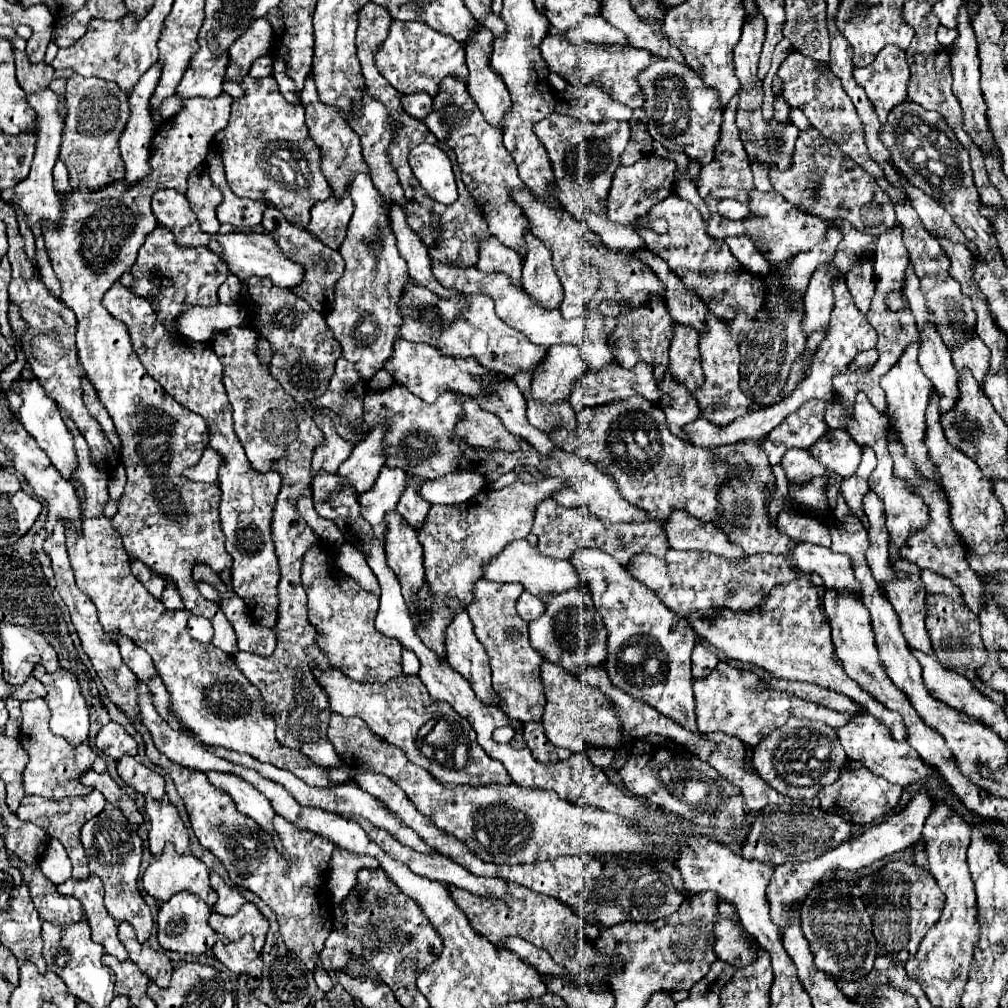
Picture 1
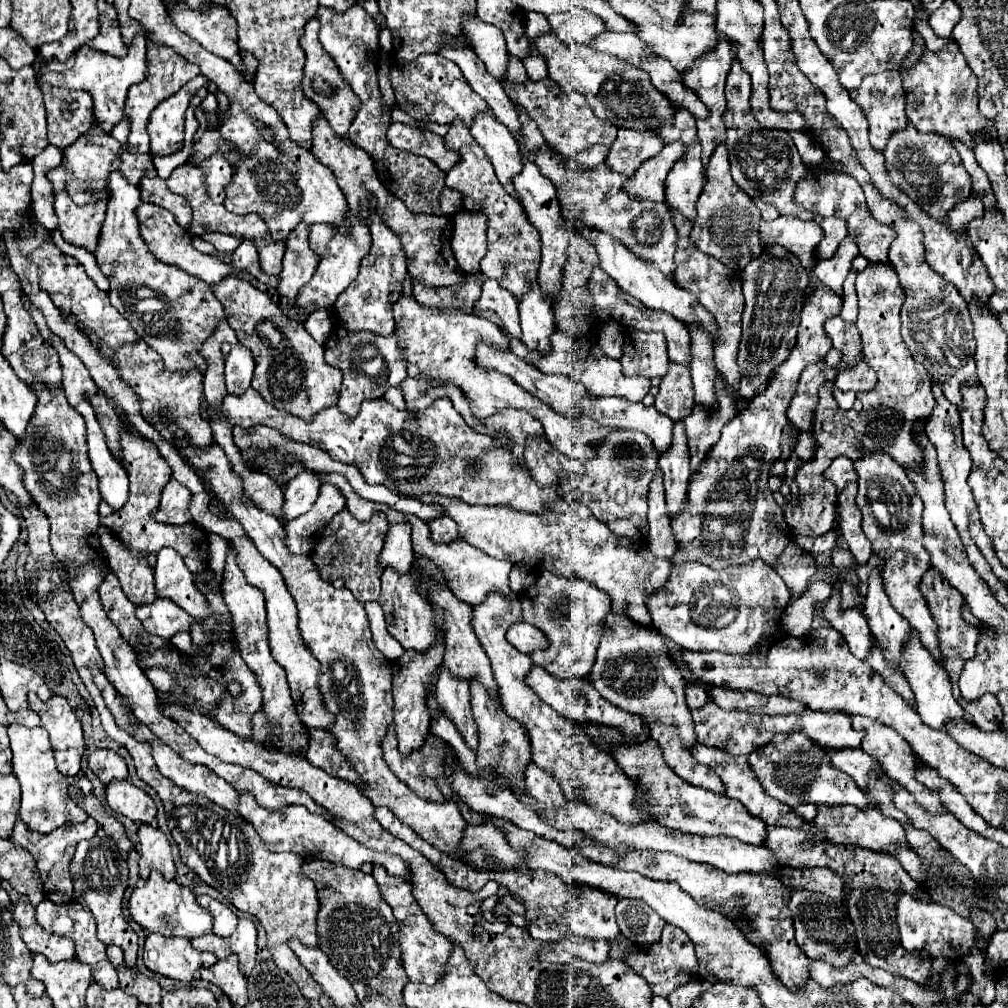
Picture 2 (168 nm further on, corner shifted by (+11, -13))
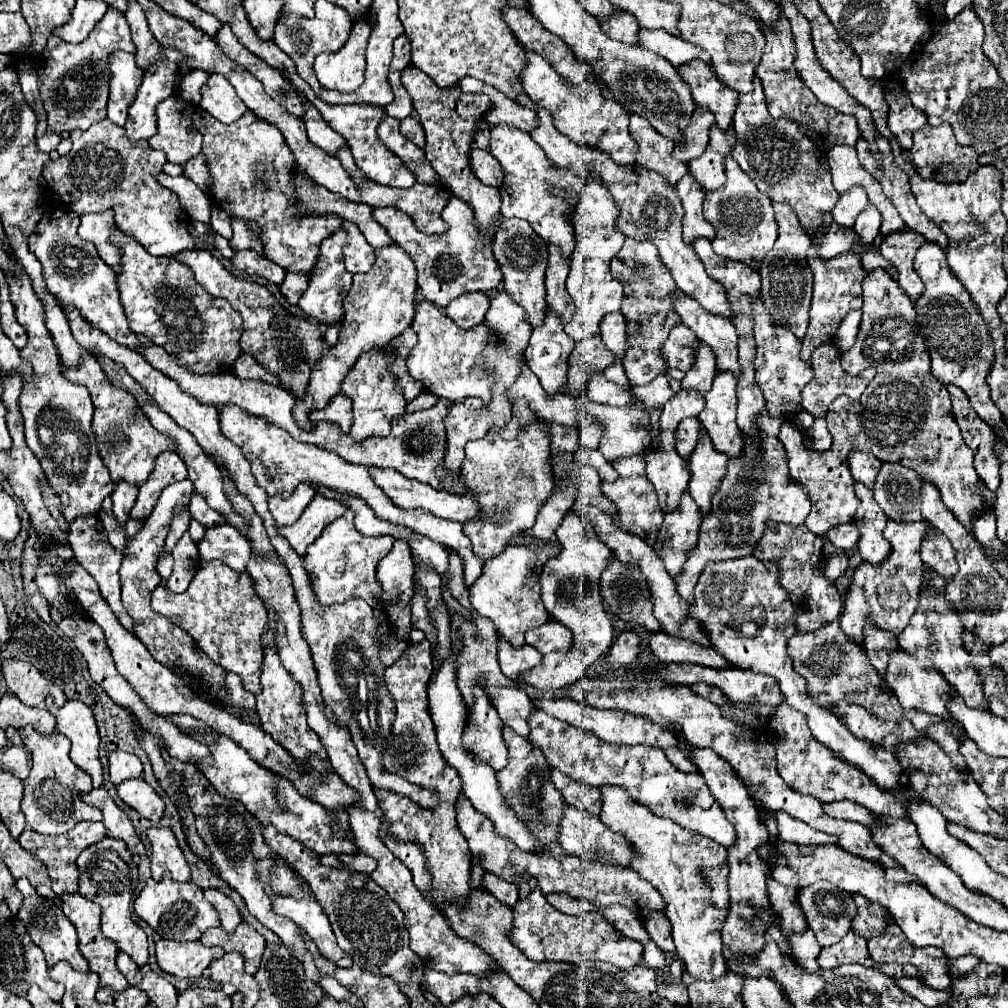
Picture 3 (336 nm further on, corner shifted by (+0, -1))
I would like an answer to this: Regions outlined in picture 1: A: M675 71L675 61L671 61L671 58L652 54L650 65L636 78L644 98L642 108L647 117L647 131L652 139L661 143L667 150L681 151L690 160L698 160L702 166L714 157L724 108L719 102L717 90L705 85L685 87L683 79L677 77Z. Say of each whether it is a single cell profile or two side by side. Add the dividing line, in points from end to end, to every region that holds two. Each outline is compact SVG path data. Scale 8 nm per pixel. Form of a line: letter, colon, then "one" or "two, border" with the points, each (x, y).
A: one

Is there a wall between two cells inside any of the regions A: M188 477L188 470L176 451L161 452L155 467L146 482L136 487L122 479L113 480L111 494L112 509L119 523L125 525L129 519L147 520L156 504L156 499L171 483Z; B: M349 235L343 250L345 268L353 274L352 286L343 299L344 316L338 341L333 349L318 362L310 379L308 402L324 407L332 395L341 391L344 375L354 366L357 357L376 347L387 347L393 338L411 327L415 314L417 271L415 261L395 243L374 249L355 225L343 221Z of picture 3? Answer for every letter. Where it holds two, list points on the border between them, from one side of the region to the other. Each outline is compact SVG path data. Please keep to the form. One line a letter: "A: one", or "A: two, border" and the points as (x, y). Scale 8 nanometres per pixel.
A: two, border (138, 487), (135, 500), (127, 512), (128, 517)
B: two, border (374, 249), (373, 253), (375, 256), (372, 266), (366, 271), (353, 274)

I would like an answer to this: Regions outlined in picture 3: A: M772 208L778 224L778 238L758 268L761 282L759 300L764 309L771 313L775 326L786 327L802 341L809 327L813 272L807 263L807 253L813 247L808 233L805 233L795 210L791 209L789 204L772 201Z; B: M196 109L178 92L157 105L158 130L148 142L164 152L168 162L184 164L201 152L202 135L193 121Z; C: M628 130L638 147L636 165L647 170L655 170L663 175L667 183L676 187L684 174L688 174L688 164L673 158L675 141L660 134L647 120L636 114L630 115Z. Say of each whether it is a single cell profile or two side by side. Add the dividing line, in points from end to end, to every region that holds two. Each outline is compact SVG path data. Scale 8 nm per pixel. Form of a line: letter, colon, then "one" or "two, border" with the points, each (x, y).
A: one
B: one
C: one

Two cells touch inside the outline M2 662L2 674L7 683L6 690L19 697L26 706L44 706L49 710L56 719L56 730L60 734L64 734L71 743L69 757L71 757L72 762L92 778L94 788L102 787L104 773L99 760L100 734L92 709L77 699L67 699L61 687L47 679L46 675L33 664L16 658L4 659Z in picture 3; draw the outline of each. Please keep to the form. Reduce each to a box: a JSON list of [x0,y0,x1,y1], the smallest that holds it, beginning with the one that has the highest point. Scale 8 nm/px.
[[2,658,68,706],[44,696,104,788]]

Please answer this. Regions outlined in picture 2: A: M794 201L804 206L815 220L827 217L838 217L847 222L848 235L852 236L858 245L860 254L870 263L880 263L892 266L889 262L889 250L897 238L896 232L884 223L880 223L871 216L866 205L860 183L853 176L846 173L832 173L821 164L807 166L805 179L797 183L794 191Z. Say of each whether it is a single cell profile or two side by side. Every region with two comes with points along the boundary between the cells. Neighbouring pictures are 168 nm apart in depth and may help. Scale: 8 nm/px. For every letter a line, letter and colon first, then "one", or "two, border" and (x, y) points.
A: one

